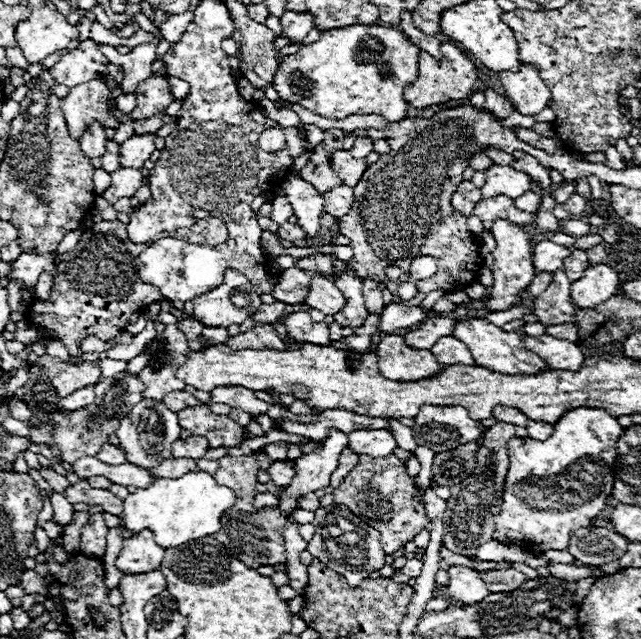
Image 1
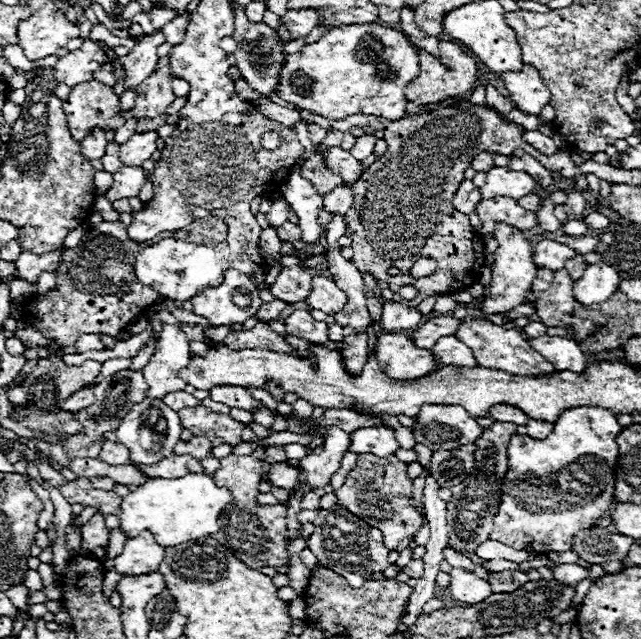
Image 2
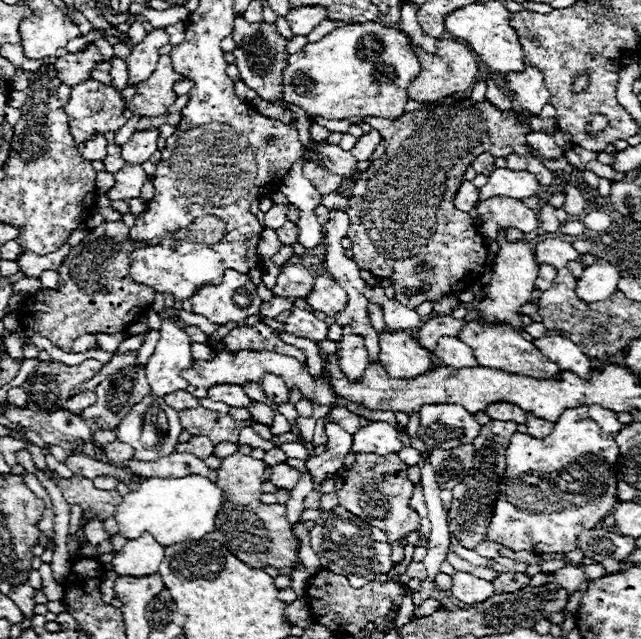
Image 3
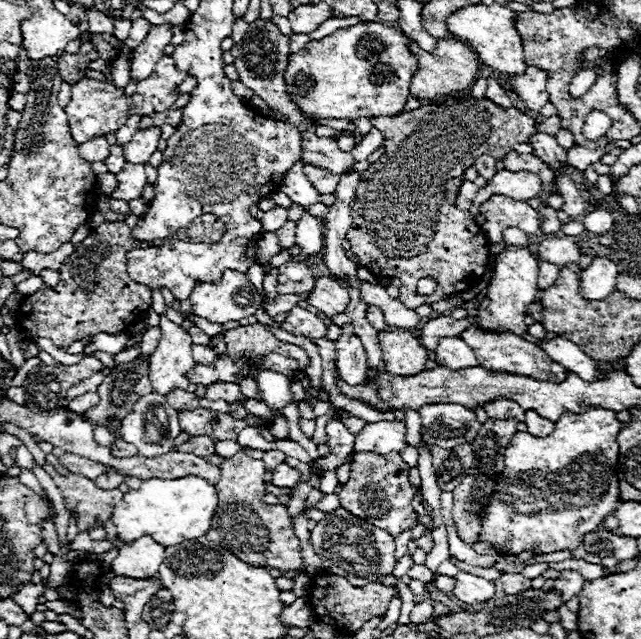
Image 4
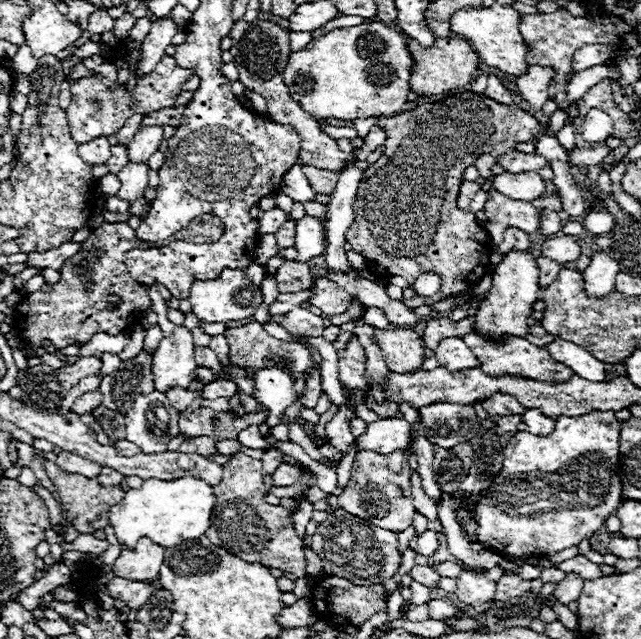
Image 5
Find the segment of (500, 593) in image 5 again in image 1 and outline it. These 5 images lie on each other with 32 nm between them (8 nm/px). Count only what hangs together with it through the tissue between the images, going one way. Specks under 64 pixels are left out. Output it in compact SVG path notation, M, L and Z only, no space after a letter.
M508 568L508 570L486 570L482 574L482 580L488 580L488 588L492 588L492 592L512 592L520 588L528 578L522 572Z

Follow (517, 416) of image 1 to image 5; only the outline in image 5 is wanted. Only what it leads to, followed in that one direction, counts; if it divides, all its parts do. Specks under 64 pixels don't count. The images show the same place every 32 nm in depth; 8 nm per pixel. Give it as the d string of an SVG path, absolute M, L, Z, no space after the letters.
M496 392L494 396L486 398L482 402L484 410L490 414L490 416L508 416L508 414L520 414L524 412L524 406L510 394L502 394L502 392Z

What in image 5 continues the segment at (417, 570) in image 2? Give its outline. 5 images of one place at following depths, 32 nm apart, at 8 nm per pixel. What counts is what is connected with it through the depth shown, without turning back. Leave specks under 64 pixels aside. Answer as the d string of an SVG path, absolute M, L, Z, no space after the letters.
M416 566L416 568L410 572L410 576L412 576L416 582L424 584L426 588L438 588L440 578L442 578L442 576L440 576L436 570L432 570L430 566Z

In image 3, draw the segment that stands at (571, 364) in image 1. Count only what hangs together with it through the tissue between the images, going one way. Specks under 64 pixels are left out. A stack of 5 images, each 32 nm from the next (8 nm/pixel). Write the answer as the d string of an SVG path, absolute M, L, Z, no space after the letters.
M544 336L544 338L538 338L534 342L536 342L536 348L540 348L540 352L544 352L544 356L548 356L554 364L560 364L560 368L570 370L584 380L590 378L592 360L584 352L580 352L580 346L576 346L568 338Z

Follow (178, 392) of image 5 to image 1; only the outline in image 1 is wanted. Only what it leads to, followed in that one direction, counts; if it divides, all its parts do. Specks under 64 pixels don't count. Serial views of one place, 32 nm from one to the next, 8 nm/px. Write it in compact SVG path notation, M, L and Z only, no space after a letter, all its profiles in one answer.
M168 392L168 396L162 398L164 404L168 404L168 408L172 408L174 412L180 412L184 408L192 408L196 404L200 404L192 394L188 392Z

